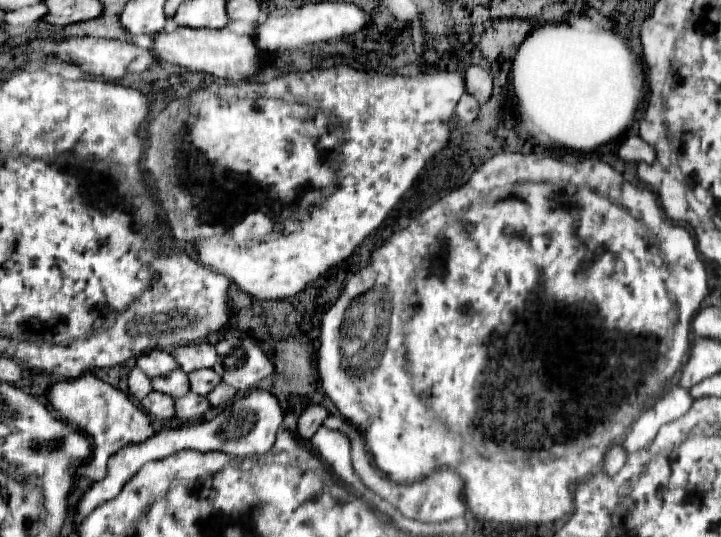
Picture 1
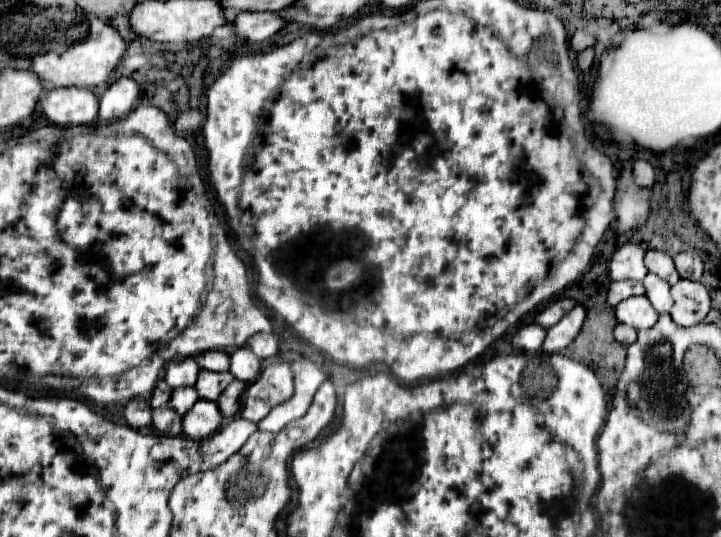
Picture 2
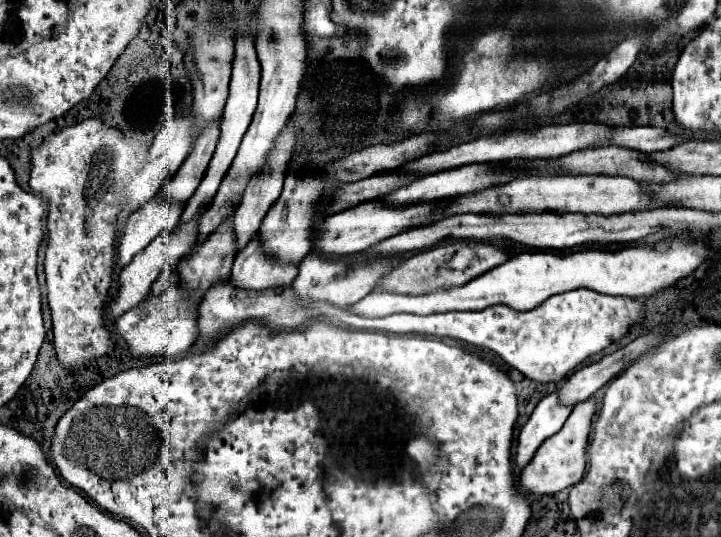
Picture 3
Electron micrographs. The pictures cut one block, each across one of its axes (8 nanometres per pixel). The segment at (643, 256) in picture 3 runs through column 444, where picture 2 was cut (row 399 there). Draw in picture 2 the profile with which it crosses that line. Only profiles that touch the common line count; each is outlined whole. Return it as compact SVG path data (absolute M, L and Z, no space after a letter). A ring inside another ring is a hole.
M310 360L292 362L290 368L294 372L294 400L288 400L286 404L274 408L274 412L270 412L266 420L258 422L258 430L280 432L292 420L302 418L312 404L314 392L326 380L326 374Z

